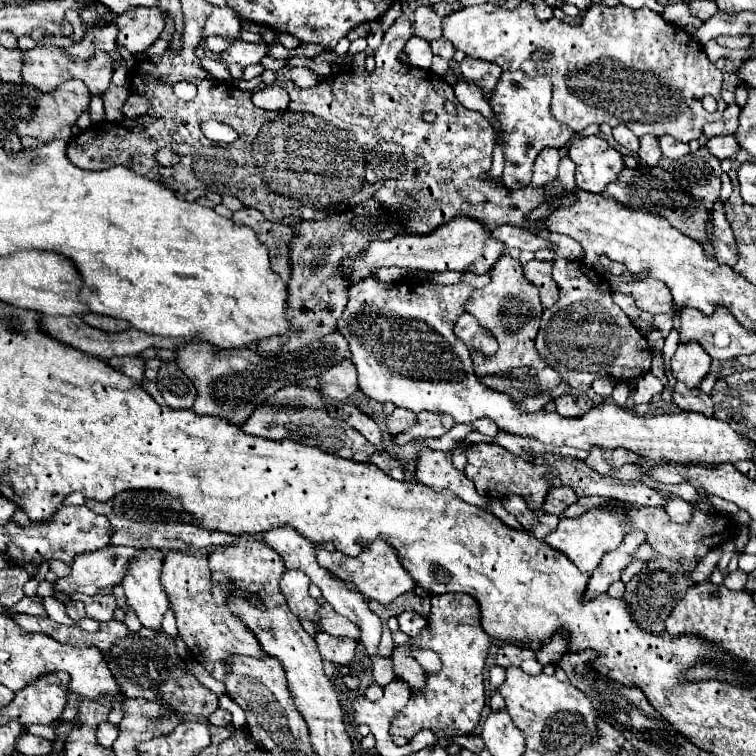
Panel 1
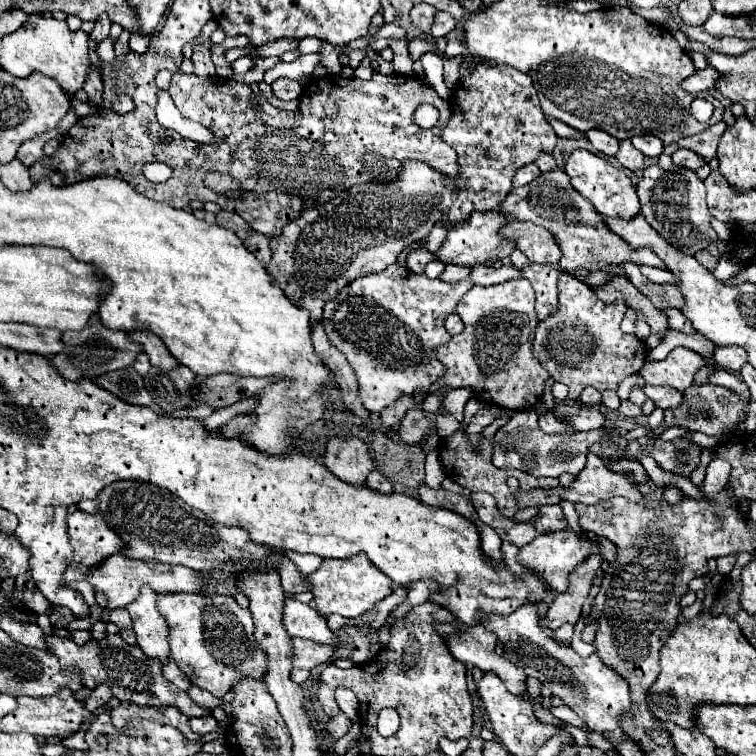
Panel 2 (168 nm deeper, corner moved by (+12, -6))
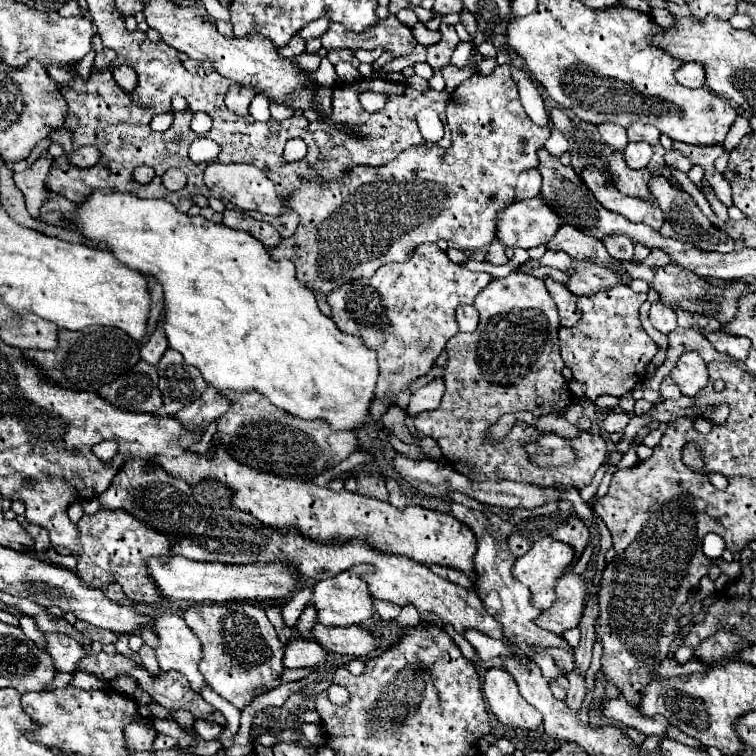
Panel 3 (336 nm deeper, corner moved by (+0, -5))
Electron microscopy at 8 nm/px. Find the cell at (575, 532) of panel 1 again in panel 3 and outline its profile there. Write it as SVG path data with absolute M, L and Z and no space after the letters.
M544 537L544 539L534 541L532 549L526 555L522 555L520 559L516 559L512 573L516 573L516 579L520 583L524 583L532 591L532 605L536 605L538 609L548 609L556 601L554 587L556 587L558 579L564 575L564 571L574 561L576 561L576 553L574 553L574 549L568 543L556 541L552 537Z

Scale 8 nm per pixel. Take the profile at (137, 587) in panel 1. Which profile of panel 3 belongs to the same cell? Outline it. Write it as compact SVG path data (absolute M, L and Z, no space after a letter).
M176 611L162 613L154 619L154 633L158 637L156 659L160 669L184 673L192 689L198 693L206 685L198 671L198 661L202 659L200 639L188 629L186 621Z

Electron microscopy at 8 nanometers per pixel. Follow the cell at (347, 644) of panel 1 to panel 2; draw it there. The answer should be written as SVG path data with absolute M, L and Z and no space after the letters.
M292 638L292 664L296 668L306 668L312 670L320 664L330 662L334 650L324 644L308 642L304 638Z

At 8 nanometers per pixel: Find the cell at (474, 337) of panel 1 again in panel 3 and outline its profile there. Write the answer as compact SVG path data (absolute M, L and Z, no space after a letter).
M460 305L456 309L456 321L460 331L474 331L478 325L478 315L472 305Z

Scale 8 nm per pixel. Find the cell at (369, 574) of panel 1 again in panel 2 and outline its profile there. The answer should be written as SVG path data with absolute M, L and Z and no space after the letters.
M356 554L352 558L344 560L324 560L316 572L308 576L308 582L312 582L312 594L316 612L324 618L330 614L340 614L344 618L356 618L364 612L368 612L378 600L386 598L392 592L392 580L382 574L366 554Z

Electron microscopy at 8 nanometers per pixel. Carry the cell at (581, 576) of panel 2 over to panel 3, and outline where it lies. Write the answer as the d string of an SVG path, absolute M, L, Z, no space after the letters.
M572 571L564 573L564 577L560 577L556 583L556 605L546 609L536 619L536 625L558 635L562 635L566 629L578 627L586 609L588 585L590 581L586 575L576 575Z

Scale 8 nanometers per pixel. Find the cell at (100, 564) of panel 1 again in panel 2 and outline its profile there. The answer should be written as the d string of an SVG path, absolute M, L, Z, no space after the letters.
M114 554L106 558L98 568L92 568L88 574L88 582L102 590L108 596L108 608L122 608L128 602L136 600L140 586L150 586L156 594L172 594L172 592L202 592L206 588L202 576L188 566L162 564L158 560L134 560L124 554Z

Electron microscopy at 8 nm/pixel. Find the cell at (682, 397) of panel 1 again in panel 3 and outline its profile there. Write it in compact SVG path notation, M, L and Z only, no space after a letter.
M666 377L666 379L662 381L662 385L660 385L660 393L662 393L664 399L680 399L680 397L682 397L680 387L678 387L670 377Z

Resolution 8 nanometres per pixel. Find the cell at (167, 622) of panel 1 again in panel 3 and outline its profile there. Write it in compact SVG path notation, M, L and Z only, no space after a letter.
M210 685L204 687L204 691L200 691L200 695L202 695L210 705L214 705L214 707L226 717L226 727L224 727L224 731L222 731L222 735L220 735L220 739L224 741L224 745L222 745L222 749L224 749L224 747L230 745L234 733L236 733L238 727L240 727L240 709L234 707L234 705L230 705L230 703L228 703L226 699L222 699L218 693L214 693Z

